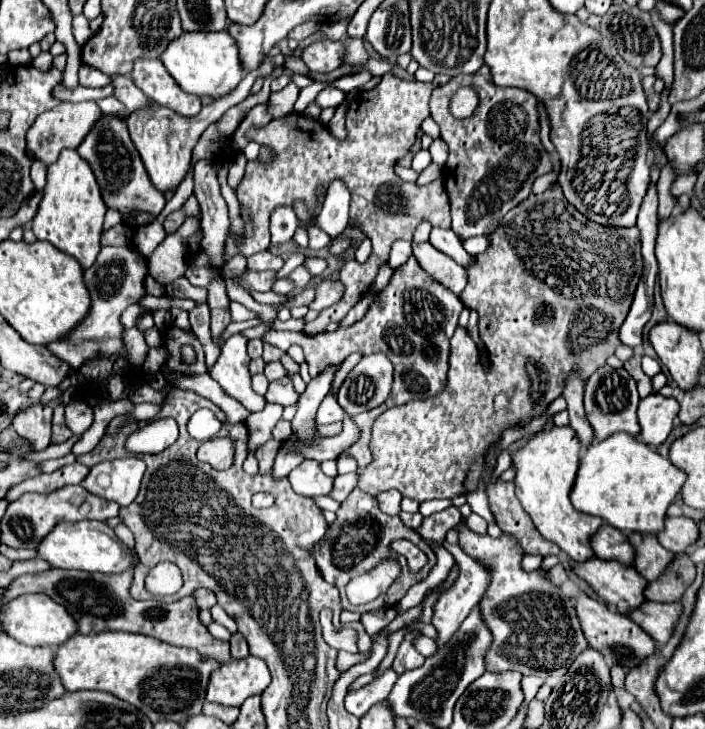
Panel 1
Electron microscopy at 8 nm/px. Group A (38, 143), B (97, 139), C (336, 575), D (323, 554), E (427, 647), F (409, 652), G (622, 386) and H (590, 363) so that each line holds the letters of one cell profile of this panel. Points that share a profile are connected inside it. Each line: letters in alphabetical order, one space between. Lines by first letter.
A
B
C D
E
F
G
H

